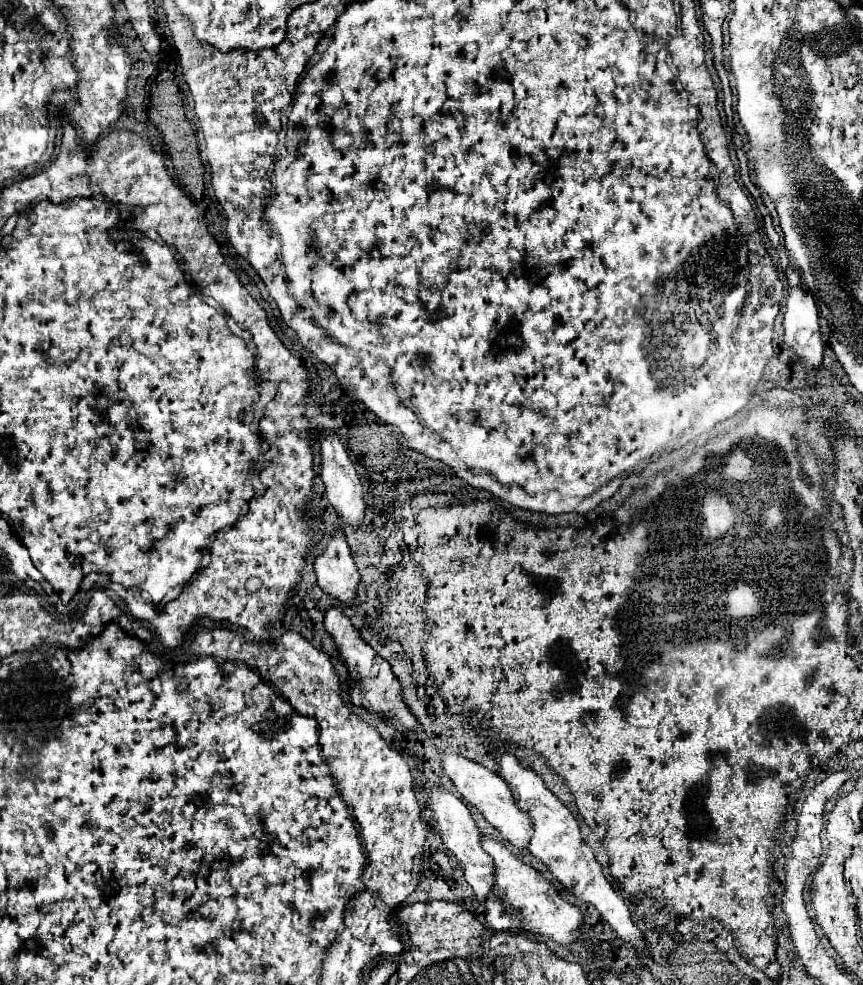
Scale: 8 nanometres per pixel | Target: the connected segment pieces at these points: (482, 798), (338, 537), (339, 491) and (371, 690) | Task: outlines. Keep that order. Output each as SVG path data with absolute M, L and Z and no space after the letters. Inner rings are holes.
M444 750L440 754L442 758L442 768L444 772L450 776L452 784L456 786L456 792L462 796L462 800L466 804L470 804L472 808L476 808L478 812L482 812L482 816L496 828L502 832L502 836L514 844L516 848L526 848L528 846L528 840L532 836L532 822L530 818L520 812L514 802L512 802L512 794L510 794L510 788L506 786L506 782L492 770L480 766L478 762L472 762L456 752L450 752L450 750Z
M336 528L326 544L326 550L314 560L314 572L324 592L342 602L350 602L350 598L354 598L360 578L346 536L340 528Z
M324 432L320 436L320 456L322 456L322 480L326 486L326 494L328 494L328 502L336 508L340 520L352 528L360 526L362 516L364 516L364 500L362 500L362 484L360 478L356 474L356 468L352 464L352 460L348 458L348 452L340 440L340 436L336 432Z
M332 606L324 614L324 628L334 638L336 650L338 650L340 658L344 660L344 664L348 668L348 682L346 682L346 686L348 686L350 702L356 704L356 706L364 706L364 708L368 708L372 712L380 712L384 718L390 718L400 732L416 730L418 728L418 720L408 712L408 708L406 708L406 704L402 700L400 684L398 684L396 676L392 674L390 664L384 658L380 658L374 652L374 648L360 638L360 632L358 632L358 628L352 626L350 618L346 614L342 614L340 608Z

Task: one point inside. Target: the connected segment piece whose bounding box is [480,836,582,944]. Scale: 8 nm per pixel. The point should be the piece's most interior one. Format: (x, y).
(522, 899)

